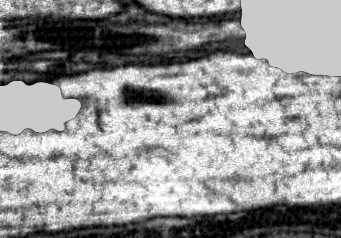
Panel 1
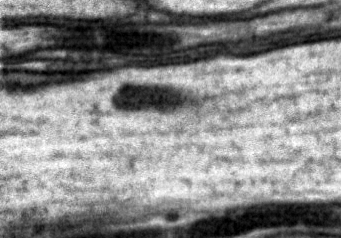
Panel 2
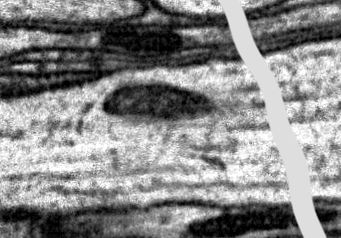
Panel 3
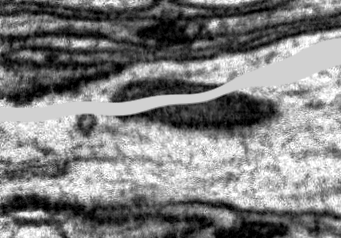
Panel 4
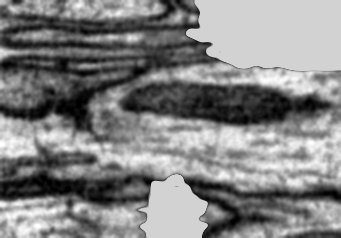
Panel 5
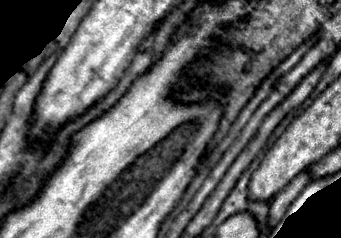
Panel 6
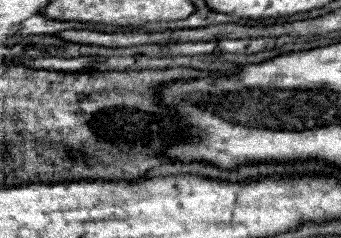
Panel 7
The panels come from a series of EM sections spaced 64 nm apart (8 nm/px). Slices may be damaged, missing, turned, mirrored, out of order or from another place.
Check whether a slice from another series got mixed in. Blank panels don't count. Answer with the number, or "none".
none

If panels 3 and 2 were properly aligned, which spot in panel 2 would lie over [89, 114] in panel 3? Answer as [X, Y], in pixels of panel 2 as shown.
[98, 112]

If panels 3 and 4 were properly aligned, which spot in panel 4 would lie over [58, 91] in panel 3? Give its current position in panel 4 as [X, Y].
[63, 84]

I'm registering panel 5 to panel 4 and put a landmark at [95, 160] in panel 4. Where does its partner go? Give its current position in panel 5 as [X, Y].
[93, 150]

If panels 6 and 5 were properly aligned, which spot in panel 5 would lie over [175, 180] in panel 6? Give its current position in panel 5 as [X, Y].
[215, 77]

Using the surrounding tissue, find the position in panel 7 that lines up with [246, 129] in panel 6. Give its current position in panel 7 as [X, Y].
[130, 54]

